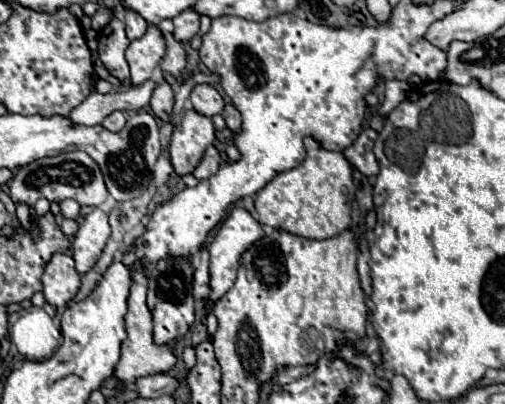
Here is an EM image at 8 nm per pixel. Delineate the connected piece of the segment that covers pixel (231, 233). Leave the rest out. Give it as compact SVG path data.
M236 206L230 216L222 222L222 228L218 230L216 238L212 240L212 244L208 246L208 252L210 252L210 296L206 298L204 302L204 310L212 310L214 304L232 288L234 280L236 280L236 270L238 270L238 260L240 260L240 254L252 244L256 242L256 238L262 238L264 232L260 228L260 222L254 220L252 214L248 214L248 210Z

